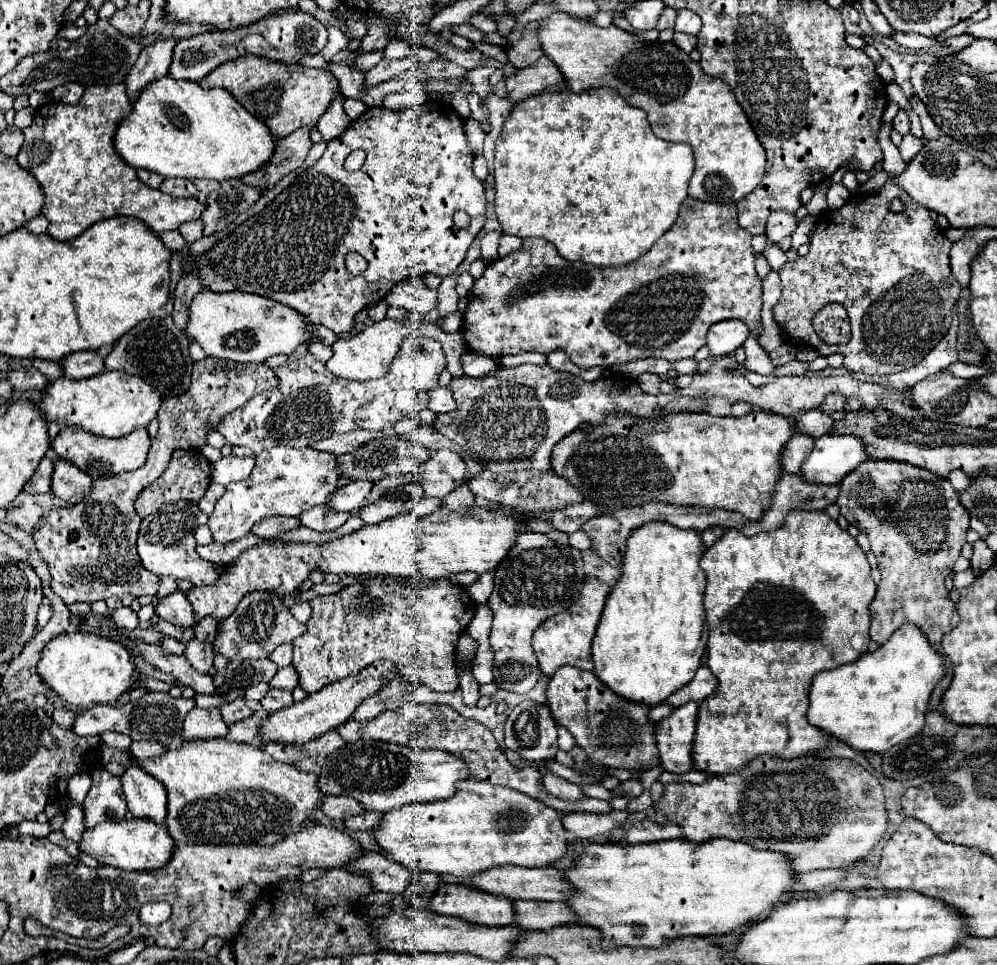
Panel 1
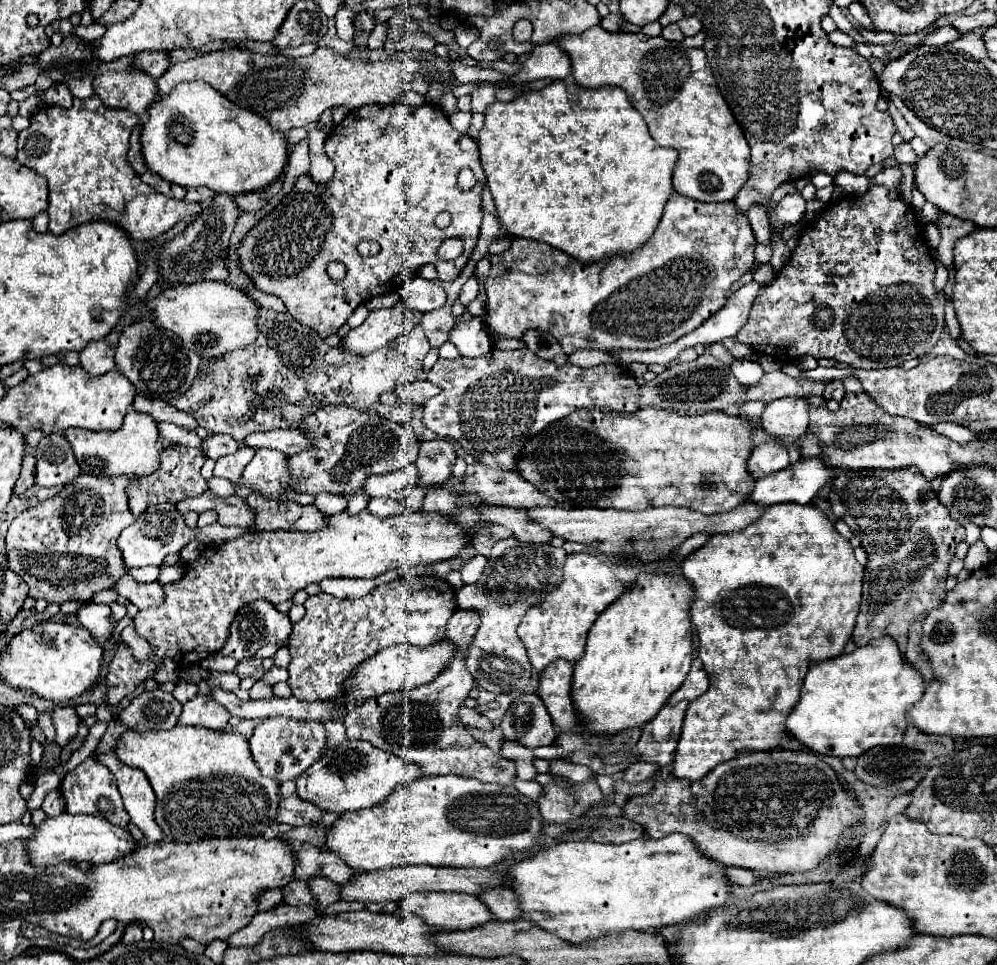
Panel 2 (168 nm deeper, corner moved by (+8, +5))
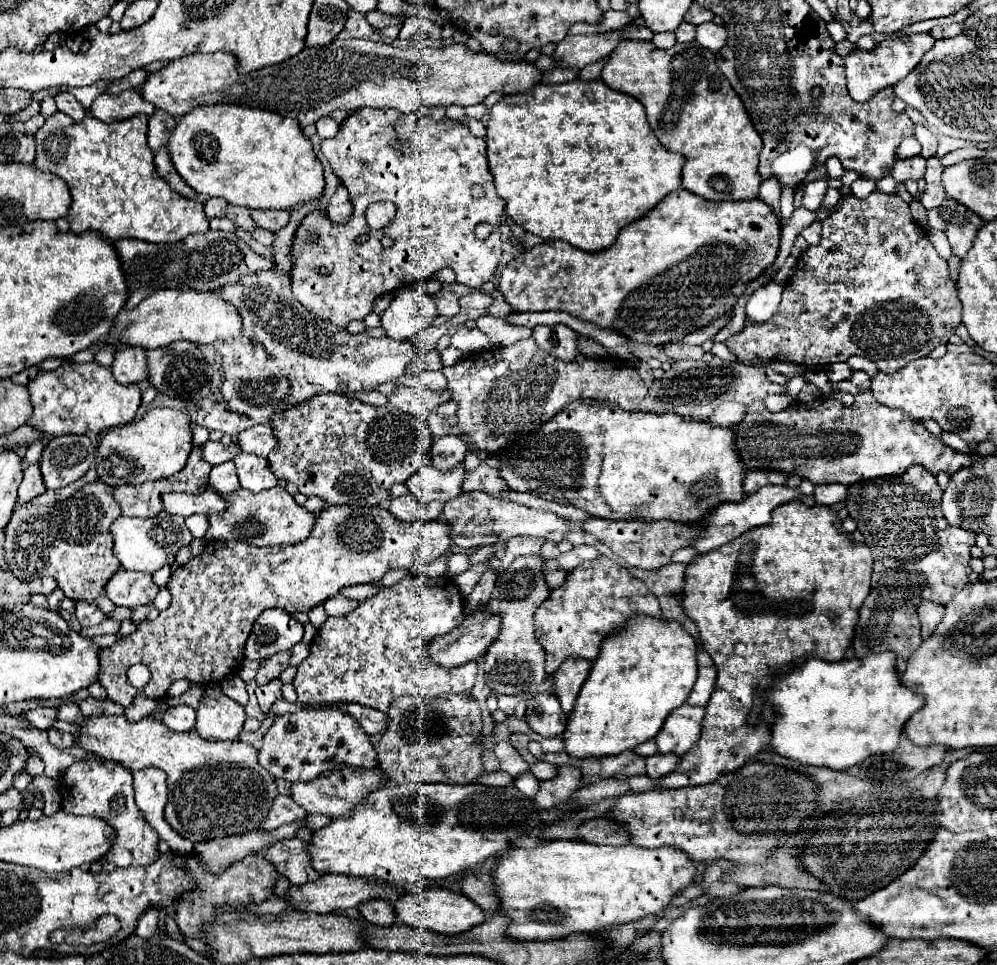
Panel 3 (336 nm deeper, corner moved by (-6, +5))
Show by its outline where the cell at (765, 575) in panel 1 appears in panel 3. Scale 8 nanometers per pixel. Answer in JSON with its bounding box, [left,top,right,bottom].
[658,500,870,790]

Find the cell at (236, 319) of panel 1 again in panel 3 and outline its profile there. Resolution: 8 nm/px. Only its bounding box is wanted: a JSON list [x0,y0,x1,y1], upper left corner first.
[106,290,240,350]

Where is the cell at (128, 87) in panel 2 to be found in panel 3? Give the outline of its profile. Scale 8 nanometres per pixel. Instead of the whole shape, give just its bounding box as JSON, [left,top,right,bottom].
[90,90,156,122]

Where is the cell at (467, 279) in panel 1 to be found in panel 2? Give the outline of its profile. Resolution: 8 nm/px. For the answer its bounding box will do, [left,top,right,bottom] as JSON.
[400,276,446,312]

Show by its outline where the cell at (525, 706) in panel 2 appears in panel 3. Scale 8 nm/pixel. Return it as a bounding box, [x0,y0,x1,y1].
[526,692,566,738]

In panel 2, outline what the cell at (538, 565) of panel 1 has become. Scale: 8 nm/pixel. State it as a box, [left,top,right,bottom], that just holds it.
[456,536,566,694]

